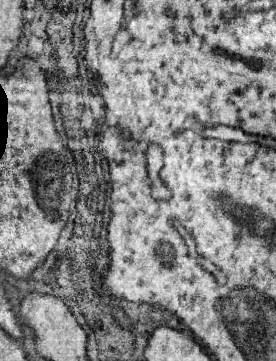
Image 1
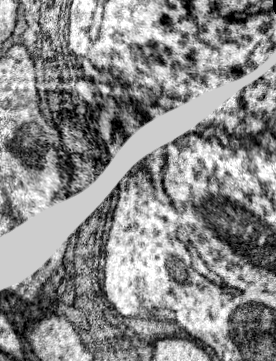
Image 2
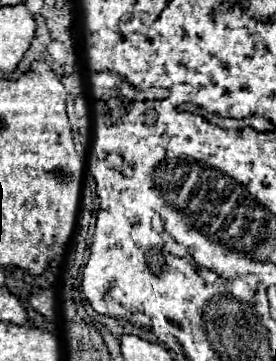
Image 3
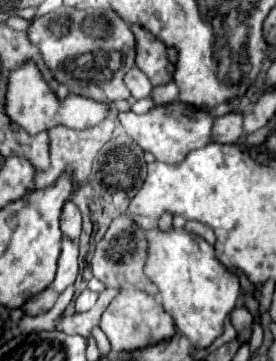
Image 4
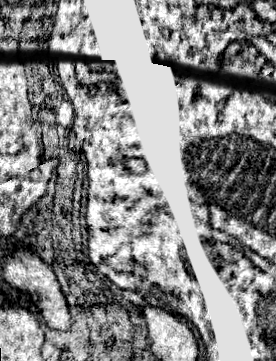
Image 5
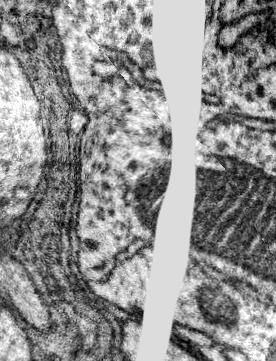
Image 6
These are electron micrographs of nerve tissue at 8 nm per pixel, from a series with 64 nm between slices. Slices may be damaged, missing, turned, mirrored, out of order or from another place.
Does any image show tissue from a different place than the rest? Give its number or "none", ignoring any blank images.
4

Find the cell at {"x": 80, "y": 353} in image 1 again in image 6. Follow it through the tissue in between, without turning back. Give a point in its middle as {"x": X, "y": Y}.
{"x": 10, "y": 280}

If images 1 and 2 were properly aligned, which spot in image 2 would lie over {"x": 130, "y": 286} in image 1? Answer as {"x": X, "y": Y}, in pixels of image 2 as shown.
{"x": 139, "y": 297}

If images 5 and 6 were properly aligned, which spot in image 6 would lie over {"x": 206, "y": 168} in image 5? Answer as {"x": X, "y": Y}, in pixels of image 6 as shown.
{"x": 199, "y": 210}

